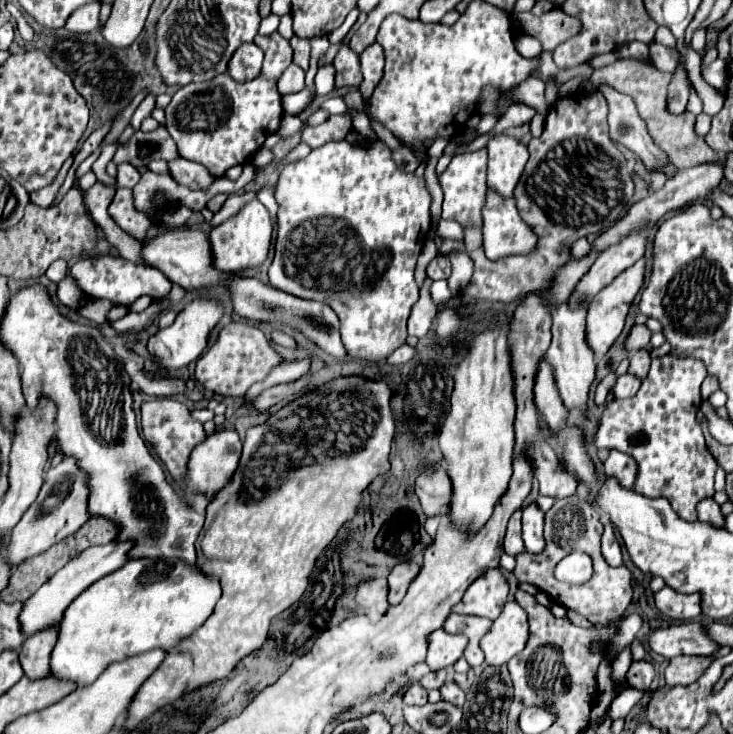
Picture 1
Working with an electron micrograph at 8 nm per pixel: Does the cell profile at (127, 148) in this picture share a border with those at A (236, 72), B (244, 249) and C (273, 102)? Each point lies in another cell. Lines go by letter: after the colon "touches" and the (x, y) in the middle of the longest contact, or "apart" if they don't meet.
A: apart
B: apart
C: touches (171, 139)

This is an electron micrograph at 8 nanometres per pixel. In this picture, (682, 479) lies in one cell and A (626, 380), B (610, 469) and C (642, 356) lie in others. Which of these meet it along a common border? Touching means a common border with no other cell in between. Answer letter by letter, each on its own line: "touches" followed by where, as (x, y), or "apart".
A: touches (633, 396)
B: touches (631, 459)
C: touches (648, 369)

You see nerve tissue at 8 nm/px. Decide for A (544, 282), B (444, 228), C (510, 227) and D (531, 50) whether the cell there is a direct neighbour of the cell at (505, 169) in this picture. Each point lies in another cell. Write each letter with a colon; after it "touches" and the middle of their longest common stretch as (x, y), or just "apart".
A: touches (521, 172)
B: apart
C: touches (499, 192)
D: apart

